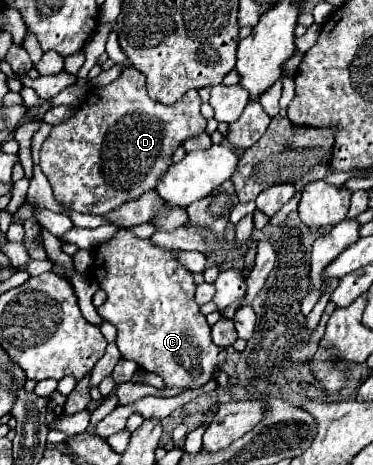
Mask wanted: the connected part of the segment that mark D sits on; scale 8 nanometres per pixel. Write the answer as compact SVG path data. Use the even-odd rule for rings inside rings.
M126 67L114 83L90 89L74 117L52 127L40 149L40 167L58 203L78 213L102 215L152 191L158 175L170 167L174 151L204 127L198 91L190 89L172 105L158 103L146 93L146 77Z

